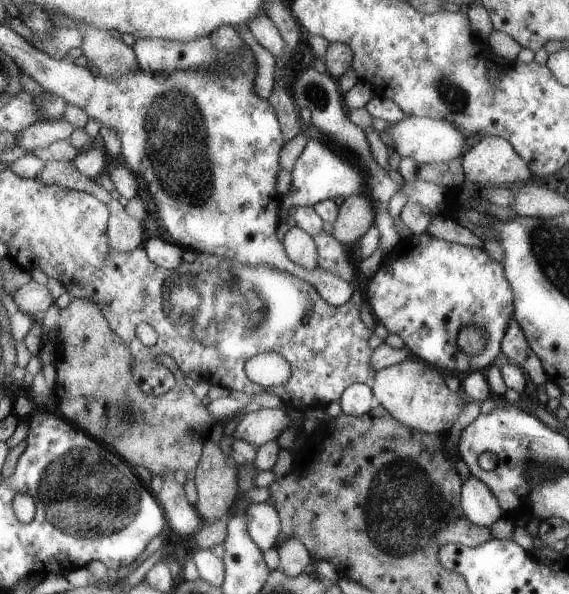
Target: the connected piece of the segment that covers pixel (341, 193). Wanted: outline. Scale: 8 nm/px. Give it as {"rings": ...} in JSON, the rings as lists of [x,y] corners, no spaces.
{"rings":[[[310,140],[292,168],[291,188],[286,195],[282,196],[279,223],[285,222],[288,211],[292,207],[310,208],[322,200],[334,200],[336,197],[347,198],[352,194],[365,193],[366,187],[365,175],[356,165],[348,163],[346,159],[341,159],[340,156],[335,154],[334,149],[324,143],[318,140]]]}

